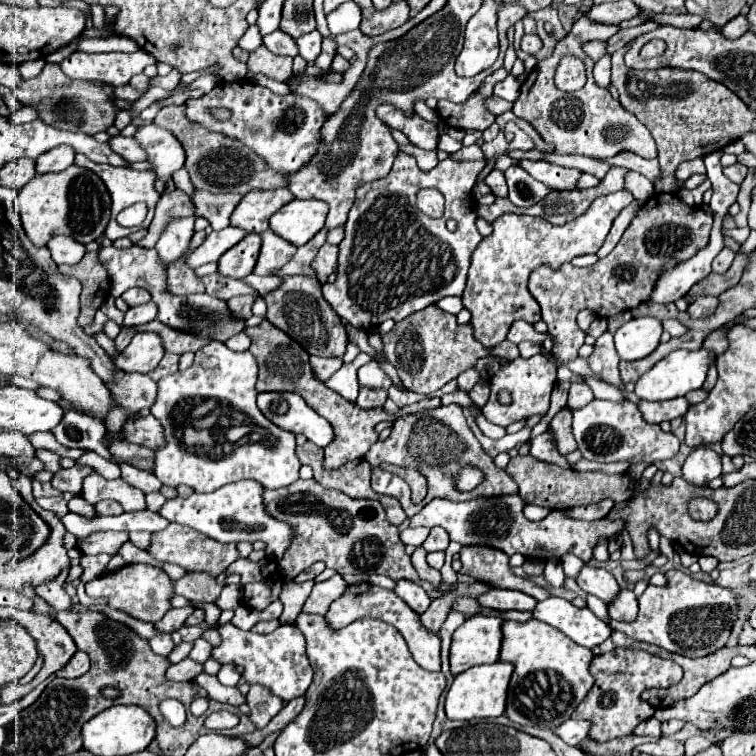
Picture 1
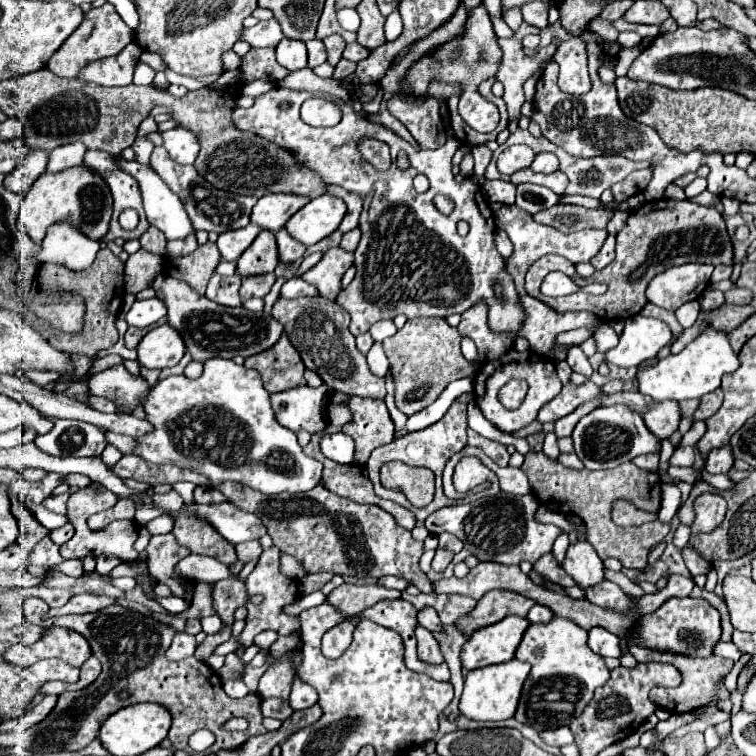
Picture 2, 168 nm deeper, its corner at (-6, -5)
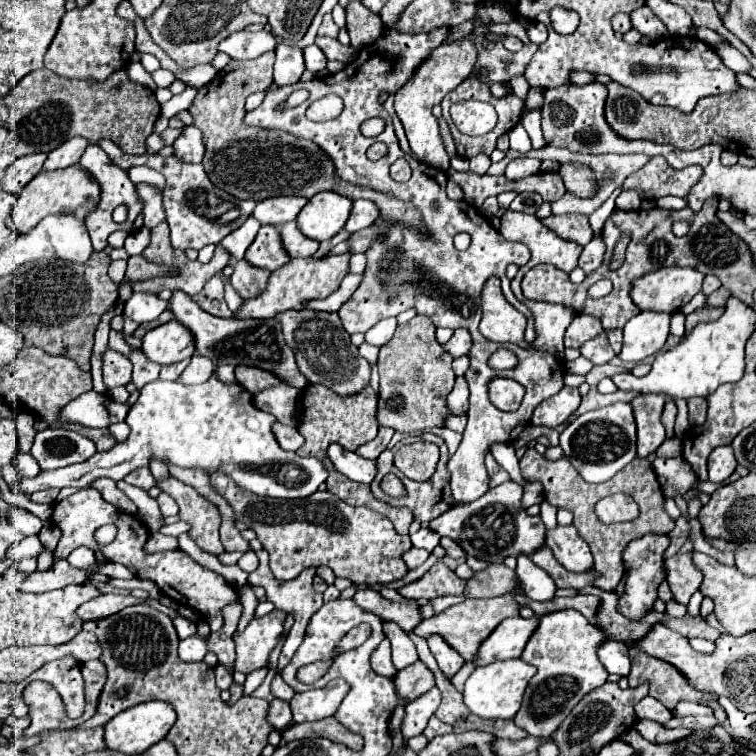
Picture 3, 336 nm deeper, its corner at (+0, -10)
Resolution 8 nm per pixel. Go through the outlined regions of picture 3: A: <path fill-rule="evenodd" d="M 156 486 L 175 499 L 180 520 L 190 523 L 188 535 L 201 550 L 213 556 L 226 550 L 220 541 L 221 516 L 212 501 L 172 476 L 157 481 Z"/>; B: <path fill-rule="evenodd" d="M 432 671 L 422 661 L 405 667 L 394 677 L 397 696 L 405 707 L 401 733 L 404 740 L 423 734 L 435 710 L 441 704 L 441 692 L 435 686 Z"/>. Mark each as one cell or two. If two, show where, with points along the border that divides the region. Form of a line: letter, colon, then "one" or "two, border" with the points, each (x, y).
A: one
B: two, border (434, 686), (419, 696), (404, 705)

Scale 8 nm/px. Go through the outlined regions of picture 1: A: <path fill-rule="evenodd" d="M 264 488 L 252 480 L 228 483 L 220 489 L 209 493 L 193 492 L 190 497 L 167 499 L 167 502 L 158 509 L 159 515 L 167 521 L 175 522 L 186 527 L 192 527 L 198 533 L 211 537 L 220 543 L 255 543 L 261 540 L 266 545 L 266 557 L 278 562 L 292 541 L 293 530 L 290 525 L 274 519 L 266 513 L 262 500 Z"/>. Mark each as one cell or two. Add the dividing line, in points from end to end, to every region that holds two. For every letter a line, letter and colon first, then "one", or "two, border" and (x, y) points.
A: one

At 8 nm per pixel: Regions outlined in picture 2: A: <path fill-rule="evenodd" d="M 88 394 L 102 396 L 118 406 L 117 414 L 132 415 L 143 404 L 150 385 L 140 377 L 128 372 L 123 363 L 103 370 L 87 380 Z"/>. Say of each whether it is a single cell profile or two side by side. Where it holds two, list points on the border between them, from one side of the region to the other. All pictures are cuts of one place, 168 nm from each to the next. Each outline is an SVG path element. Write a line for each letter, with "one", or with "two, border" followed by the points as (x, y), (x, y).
A: one

